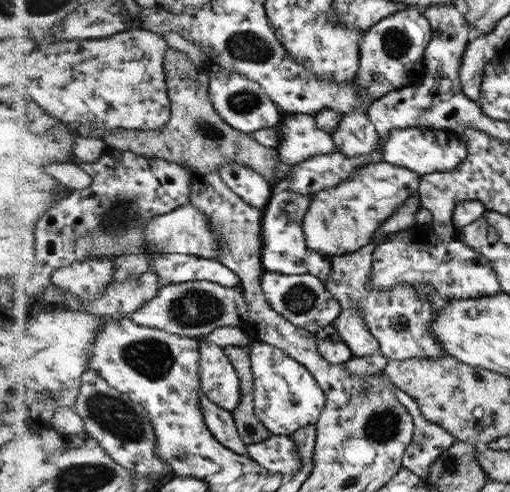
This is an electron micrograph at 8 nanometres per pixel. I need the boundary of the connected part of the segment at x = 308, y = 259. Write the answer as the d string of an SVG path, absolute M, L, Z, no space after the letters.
M275 189L263 213L263 267L266 271L287 275L311 275L326 282L331 276L331 257L311 249L306 244L303 217L310 210L313 194Z

